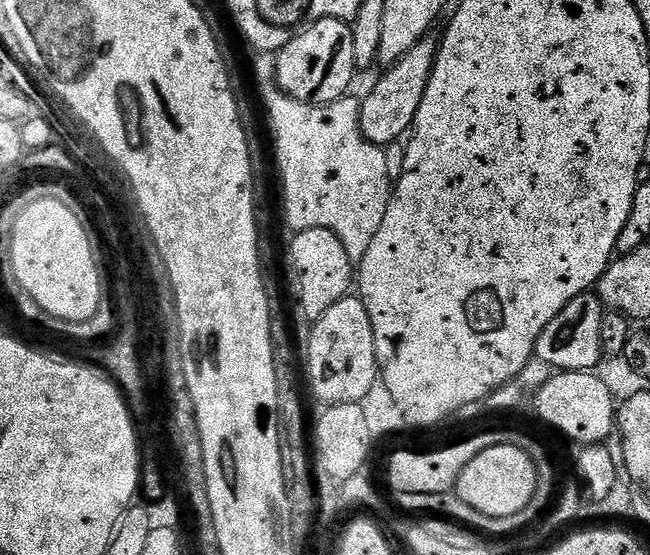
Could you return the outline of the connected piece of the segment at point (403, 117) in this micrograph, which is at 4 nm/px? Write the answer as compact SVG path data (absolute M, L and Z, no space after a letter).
M432 38L419 40L402 58L398 58L396 64L389 64L383 69L380 81L368 92L368 97L360 100L360 129L362 134L370 142L381 146L394 144L405 139L406 133L411 129L414 118L418 114L418 106L422 106L422 94L426 94L426 86L432 77L432 67L436 61L437 41Z

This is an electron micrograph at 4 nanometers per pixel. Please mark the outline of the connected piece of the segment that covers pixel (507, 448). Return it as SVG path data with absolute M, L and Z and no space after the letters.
M499 444L478 454L468 463L466 470L462 470L462 474L458 478L454 492L459 500L466 502L466 506L470 506L490 518L510 518L510 514L518 514L518 510L522 510L526 506L526 502L530 502L534 498L535 489L536 467L532 457L513 444Z

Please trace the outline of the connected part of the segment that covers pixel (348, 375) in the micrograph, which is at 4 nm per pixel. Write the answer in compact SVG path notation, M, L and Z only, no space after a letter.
M359 295L344 296L316 324L311 325L308 336L308 384L321 400L321 405L366 401L372 387L378 384L374 326L370 314Z

